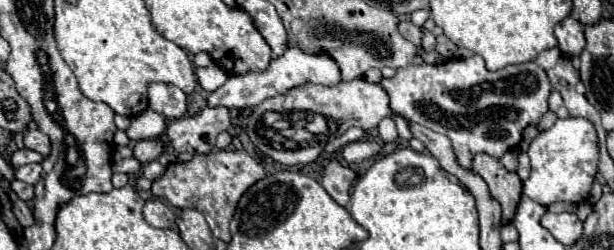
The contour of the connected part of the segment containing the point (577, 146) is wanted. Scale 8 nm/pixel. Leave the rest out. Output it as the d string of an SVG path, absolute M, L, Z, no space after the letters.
M564 118L556 120L550 130L540 132L528 148L532 172L530 178L524 180L522 192L538 204L552 202L570 202L578 204L588 198L596 168L598 168L598 138L592 122L586 118Z

